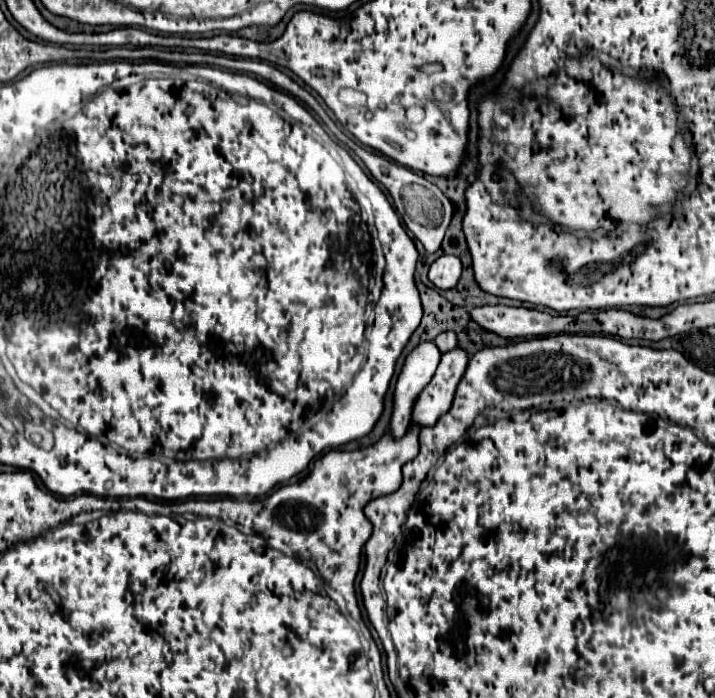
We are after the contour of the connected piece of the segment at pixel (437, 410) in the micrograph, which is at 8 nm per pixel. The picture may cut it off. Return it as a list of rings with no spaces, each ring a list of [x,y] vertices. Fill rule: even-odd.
[[[461,347],[443,353],[433,381],[417,397],[413,409],[413,423],[419,423],[421,427],[429,427],[435,425],[435,421],[449,411],[455,389],[465,373],[467,363],[469,363],[469,353]]]

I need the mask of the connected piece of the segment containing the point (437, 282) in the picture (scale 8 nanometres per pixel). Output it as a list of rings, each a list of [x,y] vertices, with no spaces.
[[[443,255],[429,267],[429,279],[439,289],[453,289],[461,277],[463,265],[455,255]]]

